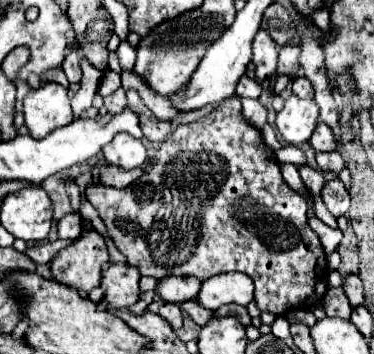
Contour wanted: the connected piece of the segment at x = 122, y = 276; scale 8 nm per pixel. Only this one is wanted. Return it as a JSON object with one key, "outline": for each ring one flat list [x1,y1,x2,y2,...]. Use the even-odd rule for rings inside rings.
{"outline":[[109,264,103,270,101,286,105,288,103,302,109,310,123,310,139,298,139,272,129,264]]}

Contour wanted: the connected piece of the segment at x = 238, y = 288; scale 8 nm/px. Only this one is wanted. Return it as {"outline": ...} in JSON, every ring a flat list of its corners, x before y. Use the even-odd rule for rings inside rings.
{"outline":[[243,272,211,276,201,284,197,300,209,310,217,310,225,304,247,306,253,300,253,280]]}

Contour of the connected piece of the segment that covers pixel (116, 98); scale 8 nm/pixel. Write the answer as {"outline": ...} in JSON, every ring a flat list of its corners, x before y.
{"outline":[[119,88,117,92,113,92,111,96,105,98,107,112,123,112,125,104,127,104,127,100,125,100,125,90,123,88]]}

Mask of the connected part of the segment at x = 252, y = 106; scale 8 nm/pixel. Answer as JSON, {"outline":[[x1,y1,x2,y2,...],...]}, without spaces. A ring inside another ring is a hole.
{"outline":[[251,98,243,100,243,112,245,112,245,118,251,124,255,124,259,130,267,122,267,110,265,110,265,106,259,100,251,100]]}

